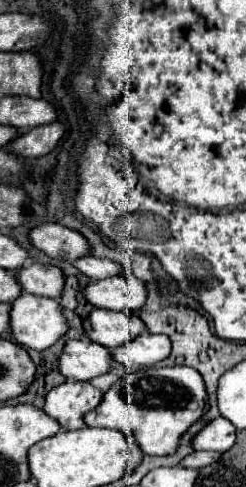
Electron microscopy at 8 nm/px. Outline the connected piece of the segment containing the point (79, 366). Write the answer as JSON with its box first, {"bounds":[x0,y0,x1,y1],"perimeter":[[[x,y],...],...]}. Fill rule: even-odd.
{"bounds":[59,339,111,381],"perimeter":[[[87,339],[67,341],[59,355],[59,373],[69,379],[91,381],[111,369],[111,351]]]}

